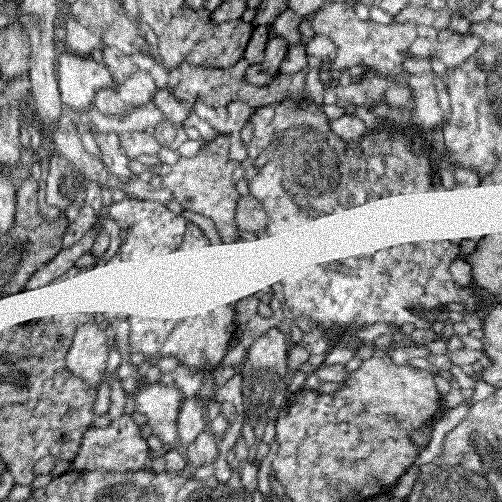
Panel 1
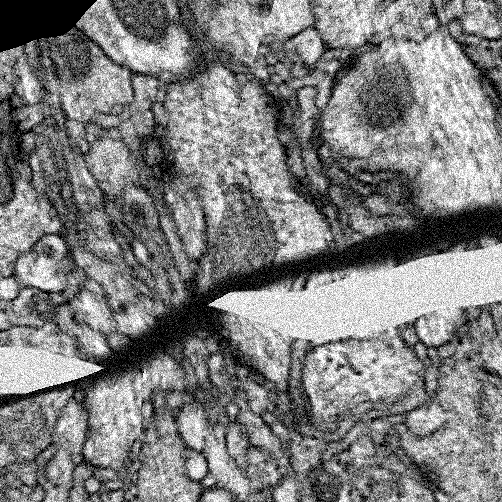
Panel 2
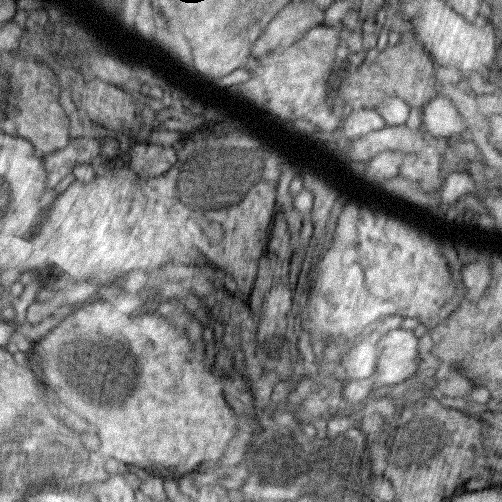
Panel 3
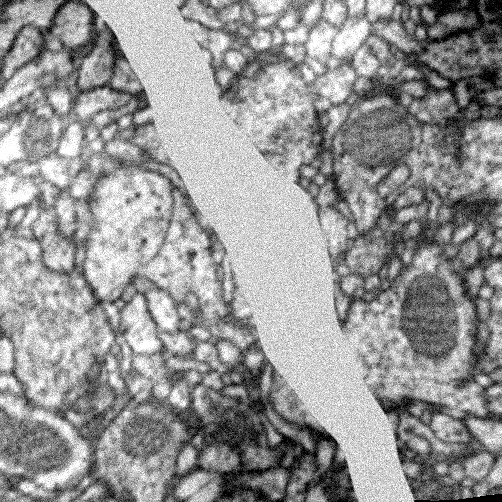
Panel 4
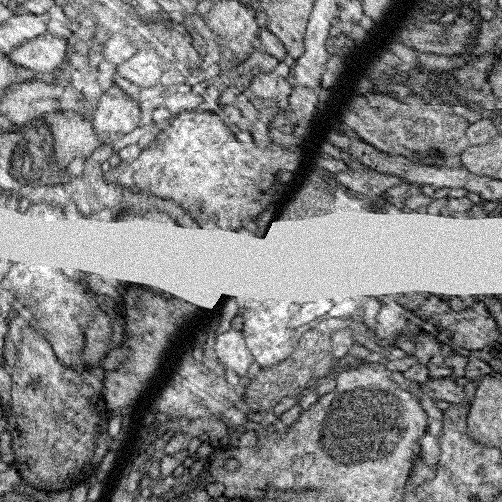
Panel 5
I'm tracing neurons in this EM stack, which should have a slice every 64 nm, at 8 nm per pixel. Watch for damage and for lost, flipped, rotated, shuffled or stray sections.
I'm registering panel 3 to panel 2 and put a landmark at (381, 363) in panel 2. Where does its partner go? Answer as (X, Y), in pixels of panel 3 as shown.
(401, 278)

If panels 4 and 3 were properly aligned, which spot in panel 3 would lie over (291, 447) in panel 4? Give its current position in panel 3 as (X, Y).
(223, 484)

